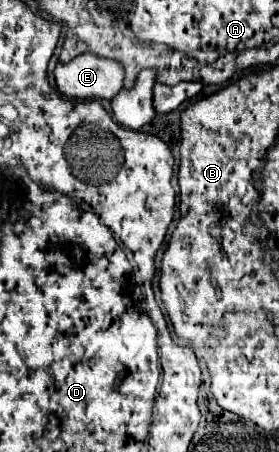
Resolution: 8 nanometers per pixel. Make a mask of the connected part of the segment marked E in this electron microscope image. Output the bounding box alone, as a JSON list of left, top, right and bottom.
[54,54,124,100]

